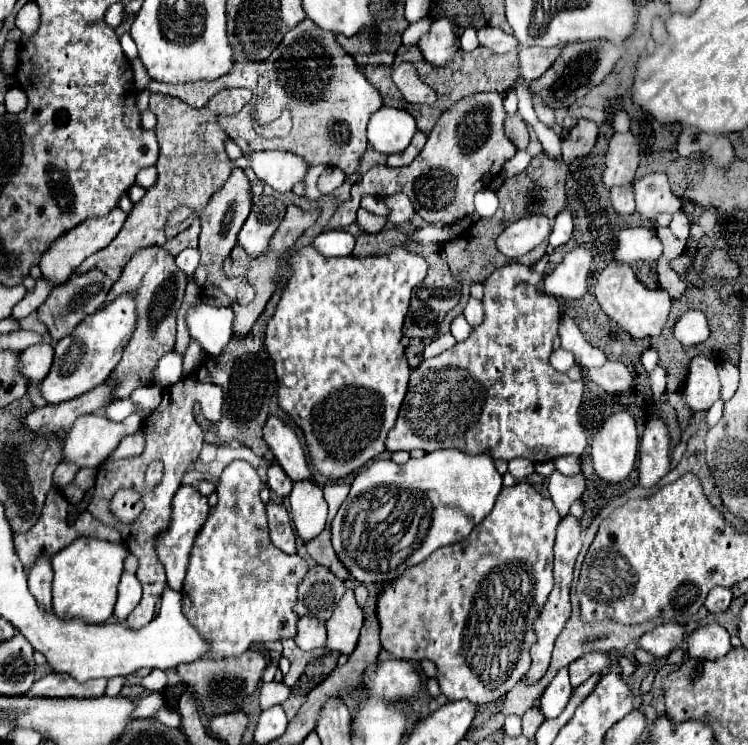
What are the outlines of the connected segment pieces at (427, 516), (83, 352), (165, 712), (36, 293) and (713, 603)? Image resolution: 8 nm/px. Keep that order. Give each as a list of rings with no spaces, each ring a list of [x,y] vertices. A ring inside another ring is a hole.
[[[436,450],[422,456],[420,460],[410,458],[406,464],[374,460],[354,478],[348,498],[342,502],[332,520],[332,548],[344,568],[358,582],[378,584],[396,580],[406,568],[420,564],[434,550],[464,540],[472,528],[490,514],[500,488],[502,476],[494,468],[494,460],[488,454],[470,456],[458,450]]]
[[[120,296],[106,308],[98,310],[94,316],[86,316],[78,328],[56,342],[54,346],[54,362],[48,372],[48,376],[40,382],[40,394],[48,404],[60,404],[72,398],[78,398],[92,388],[100,386],[110,372],[116,368],[118,360],[122,358],[122,350],[126,348],[130,336],[134,334],[136,328],[136,312],[134,312],[134,296]],[[72,346],[80,348],[80,358],[74,364],[74,368],[68,370],[66,366],[66,356]]]
[[[162,706],[156,714],[154,714],[154,718],[156,720],[160,720],[162,724],[166,724],[166,726],[180,726],[180,712],[178,710],[170,710],[170,708],[166,708],[166,706]]]
[[[44,278],[36,280],[36,288],[34,288],[32,292],[28,292],[28,294],[16,304],[12,316],[18,318],[18,320],[22,320],[22,318],[26,318],[28,314],[36,312],[36,310],[44,304],[44,300],[46,300],[46,296],[48,296],[48,292],[50,292],[50,286],[52,286],[52,284],[48,284]]]
[[[714,588],[710,590],[704,606],[708,612],[712,614],[720,614],[720,612],[726,612],[730,608],[730,602],[732,602],[732,590],[730,588]]]

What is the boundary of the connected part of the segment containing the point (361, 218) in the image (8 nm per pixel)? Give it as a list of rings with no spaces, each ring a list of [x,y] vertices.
[[[360,208],[360,210],[358,210],[358,216],[356,216],[356,224],[360,226],[362,232],[376,234],[376,232],[380,232],[380,230],[386,226],[386,218],[374,216],[374,214],[370,214],[370,212],[366,212],[366,210]]]

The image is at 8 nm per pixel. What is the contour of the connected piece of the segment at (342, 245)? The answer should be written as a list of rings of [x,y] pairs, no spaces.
[[[324,230],[314,238],[314,246],[326,256],[348,256],[354,248],[354,236],[346,230]]]

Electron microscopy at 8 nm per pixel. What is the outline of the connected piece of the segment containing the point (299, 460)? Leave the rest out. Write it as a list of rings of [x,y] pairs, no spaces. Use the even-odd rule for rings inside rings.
[[[270,416],[264,426],[264,440],[270,446],[274,458],[284,468],[284,472],[294,482],[312,480],[314,472],[310,470],[304,450],[290,426],[286,426],[280,418]]]

